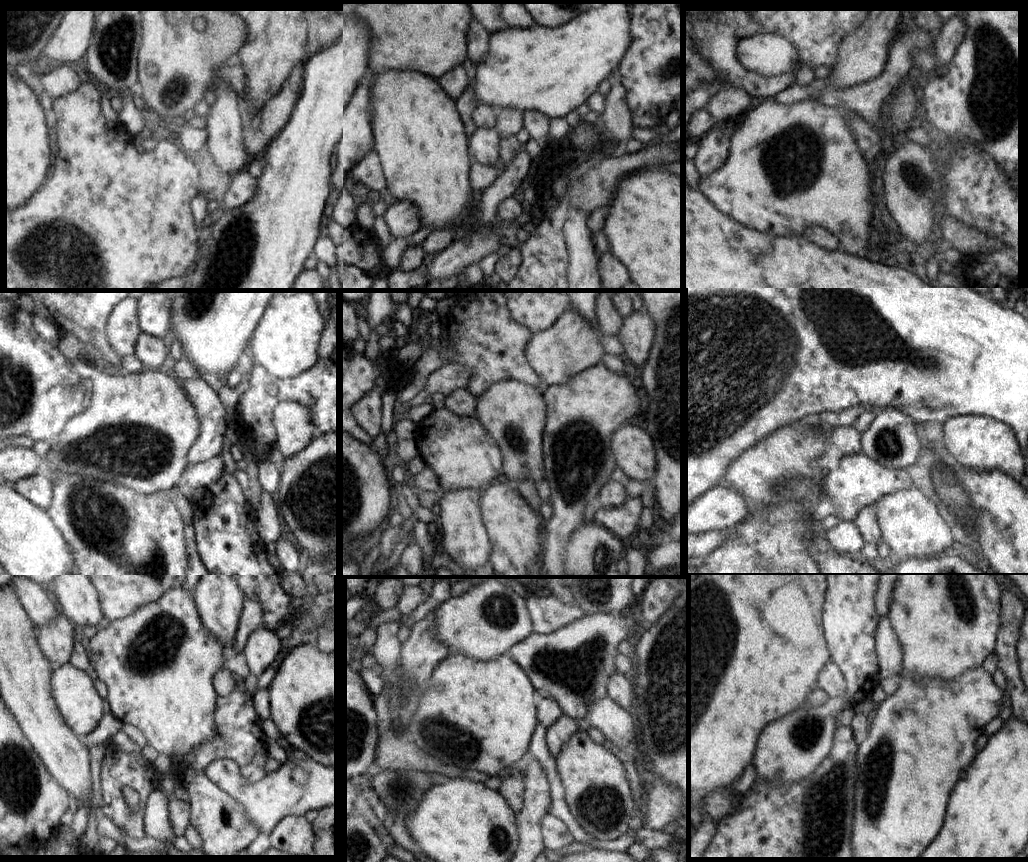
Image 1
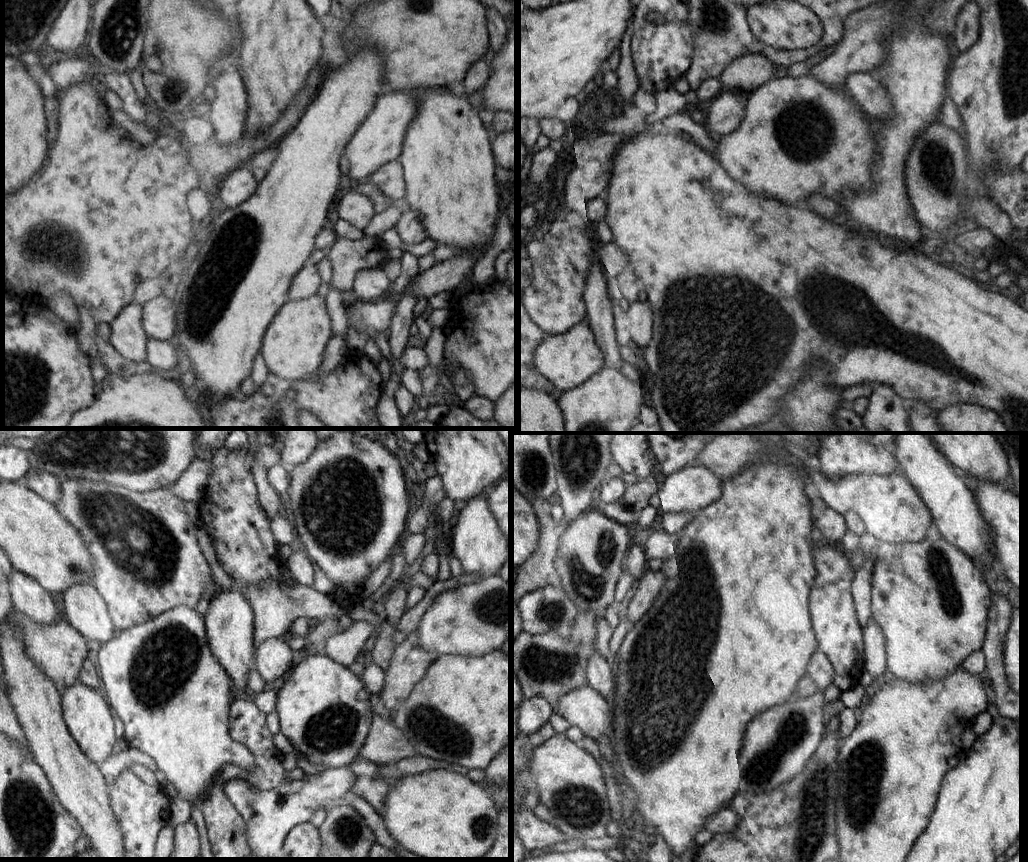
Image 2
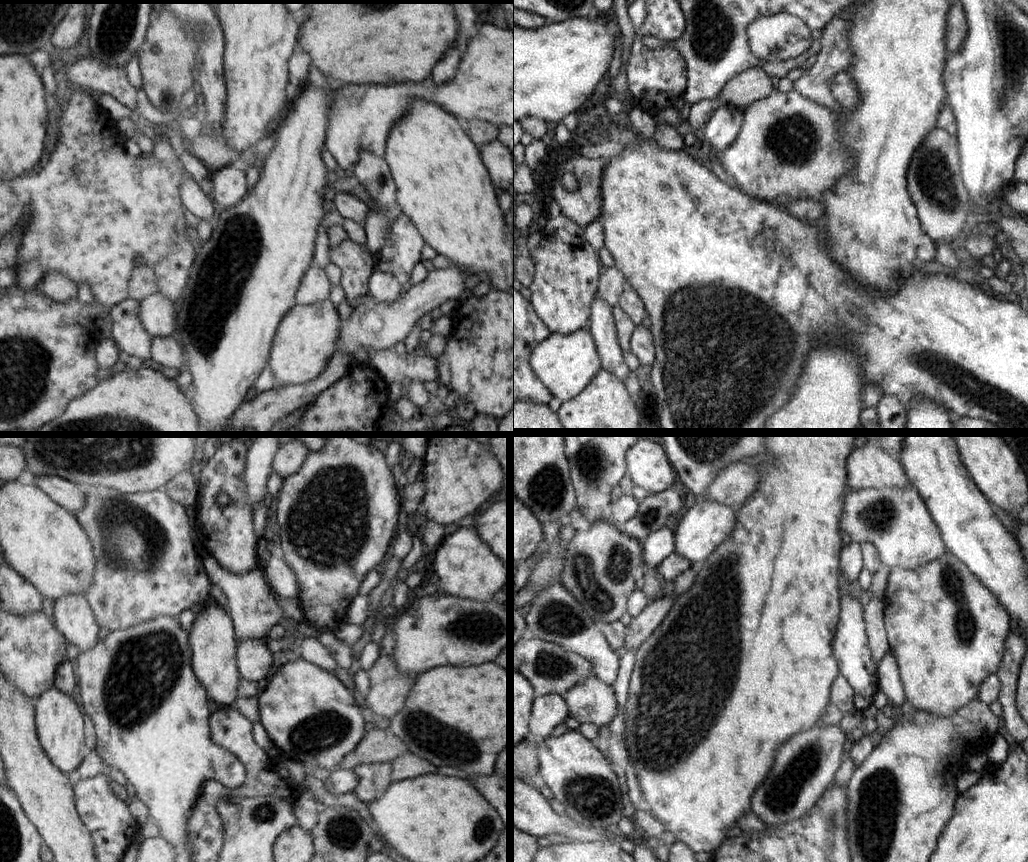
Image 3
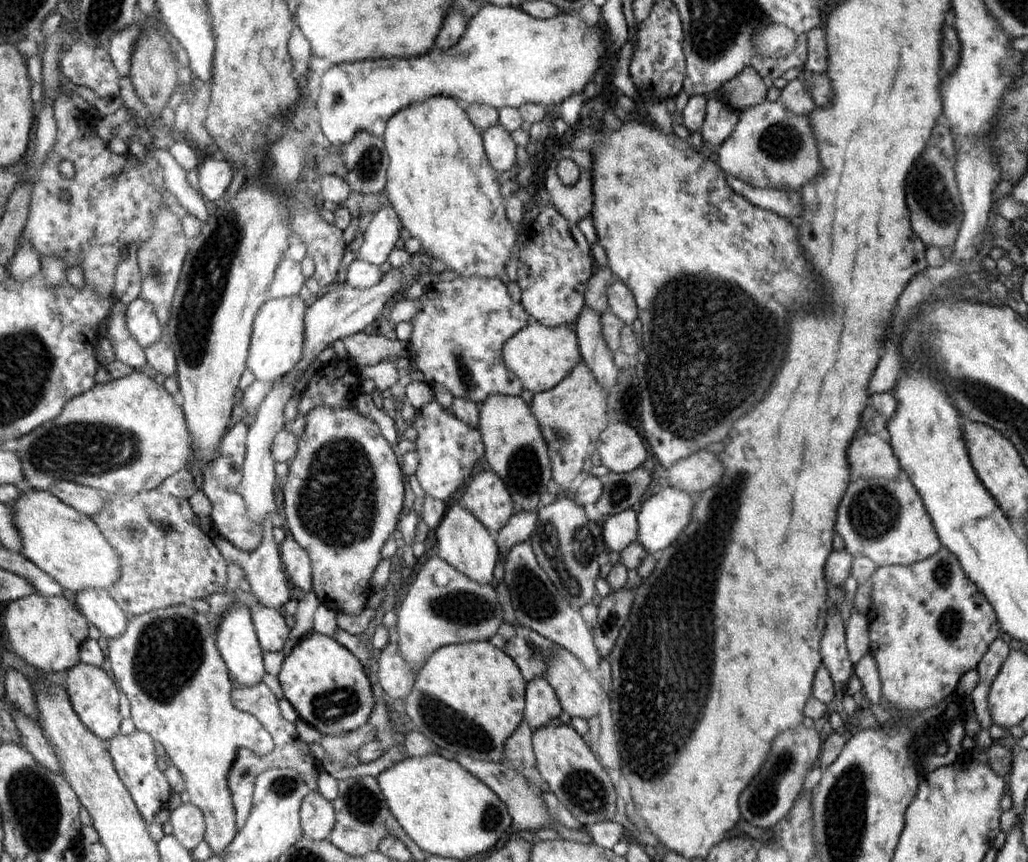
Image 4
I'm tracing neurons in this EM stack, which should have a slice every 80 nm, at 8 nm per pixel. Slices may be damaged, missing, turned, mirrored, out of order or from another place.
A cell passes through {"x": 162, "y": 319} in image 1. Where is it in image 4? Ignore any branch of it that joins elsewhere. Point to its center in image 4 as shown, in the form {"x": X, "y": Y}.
{"x": 143, "y": 322}

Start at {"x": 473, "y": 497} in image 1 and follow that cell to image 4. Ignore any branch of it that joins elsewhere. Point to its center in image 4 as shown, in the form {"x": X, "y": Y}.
{"x": 463, "y": 540}

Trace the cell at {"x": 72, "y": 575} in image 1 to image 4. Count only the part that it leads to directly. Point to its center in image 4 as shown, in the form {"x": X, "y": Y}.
{"x": 98, "y": 606}

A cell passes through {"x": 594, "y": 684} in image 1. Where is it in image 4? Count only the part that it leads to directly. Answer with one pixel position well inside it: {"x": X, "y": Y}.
{"x": 532, "y": 652}

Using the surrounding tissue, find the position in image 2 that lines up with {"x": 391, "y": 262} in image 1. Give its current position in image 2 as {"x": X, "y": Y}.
{"x": 404, "y": 263}

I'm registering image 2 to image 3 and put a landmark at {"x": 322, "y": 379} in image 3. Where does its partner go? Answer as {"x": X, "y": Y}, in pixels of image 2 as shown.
{"x": 314, "y": 376}

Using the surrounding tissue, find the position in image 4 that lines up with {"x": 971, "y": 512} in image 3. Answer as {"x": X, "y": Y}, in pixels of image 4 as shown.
{"x": 969, "y": 512}

